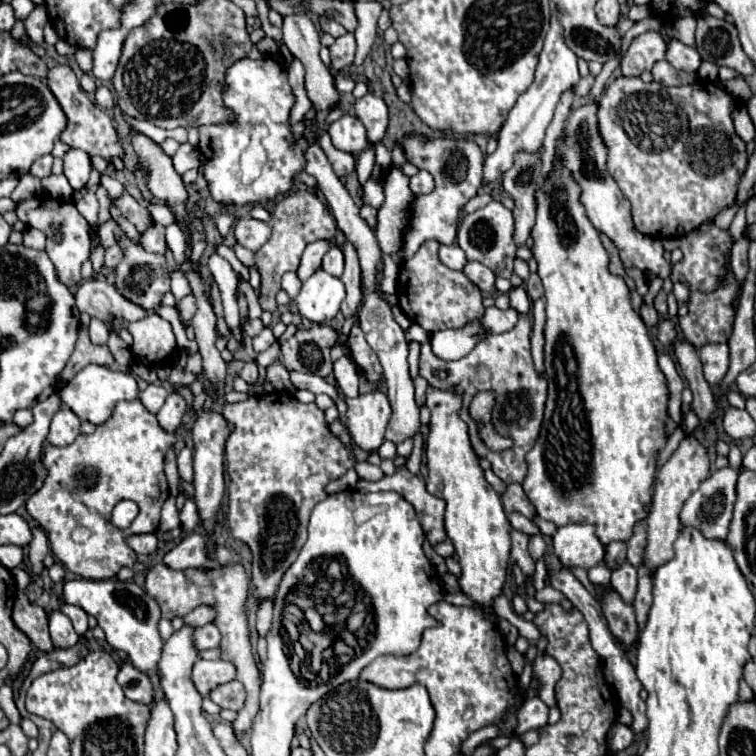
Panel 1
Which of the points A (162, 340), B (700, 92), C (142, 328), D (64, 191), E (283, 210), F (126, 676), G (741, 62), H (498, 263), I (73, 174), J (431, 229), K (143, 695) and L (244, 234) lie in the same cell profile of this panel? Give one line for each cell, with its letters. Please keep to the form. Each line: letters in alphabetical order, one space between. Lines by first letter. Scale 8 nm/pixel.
A C
B
D
E
F K
G
H
I
J
L

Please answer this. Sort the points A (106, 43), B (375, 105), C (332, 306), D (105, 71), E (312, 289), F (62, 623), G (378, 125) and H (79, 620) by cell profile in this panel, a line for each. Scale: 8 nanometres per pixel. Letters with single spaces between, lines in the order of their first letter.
A D
B G
C E
F
H

